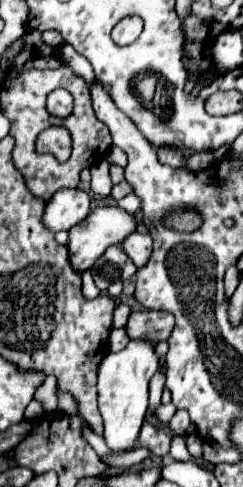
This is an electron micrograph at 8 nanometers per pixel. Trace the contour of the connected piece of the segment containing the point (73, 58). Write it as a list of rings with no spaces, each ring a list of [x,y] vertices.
[[[64,45],[64,47],[60,49],[60,53],[62,53],[62,57],[64,57],[66,67],[70,67],[70,69],[72,69],[72,73],[76,73],[76,77],[84,79],[86,83],[90,83],[90,81],[94,81],[94,79],[96,79],[96,75],[94,75],[94,69],[92,69],[90,61],[88,61],[86,57],[82,57],[80,53],[76,53],[70,45]]]

